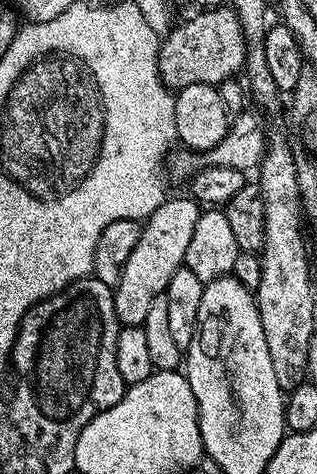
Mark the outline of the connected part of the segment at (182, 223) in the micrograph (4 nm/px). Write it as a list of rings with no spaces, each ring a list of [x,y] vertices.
[[[169,197],[159,205],[159,209],[155,209],[155,213],[144,220],[139,241],[135,241],[135,249],[131,249],[131,257],[127,257],[127,265],[123,265],[123,273],[113,292],[118,324],[126,327],[140,327],[145,324],[151,301],[155,301],[157,295],[165,292],[171,277],[175,277],[175,273],[183,266],[191,233],[195,233],[195,225],[202,210],[202,204],[192,197]]]

